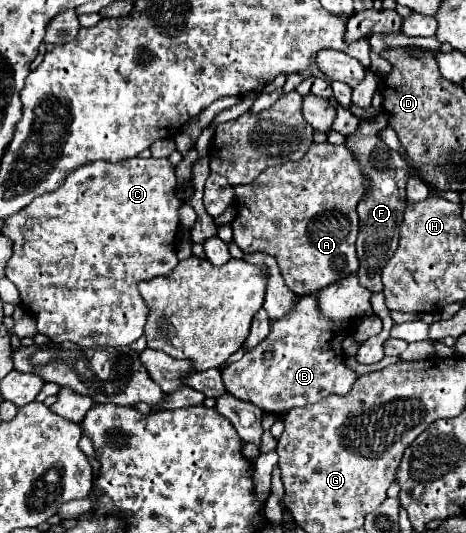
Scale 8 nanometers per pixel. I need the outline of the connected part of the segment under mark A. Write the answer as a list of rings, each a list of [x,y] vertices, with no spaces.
[[[312,144],[298,162],[264,170],[254,182],[236,186],[238,214],[230,222],[242,252],[266,252],[276,258],[286,286],[306,296],[356,272],[358,198],[364,194],[360,164],[344,144]]]

